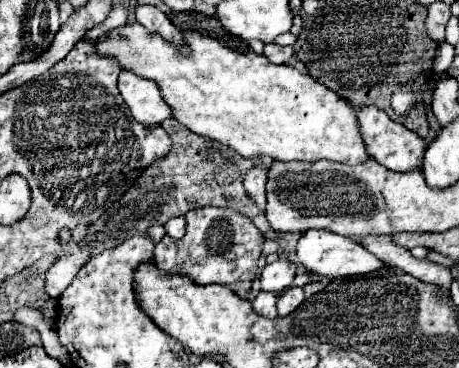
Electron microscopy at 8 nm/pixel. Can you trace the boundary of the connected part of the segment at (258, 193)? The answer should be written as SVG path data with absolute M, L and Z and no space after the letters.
M252 167L244 177L244 189L258 203L260 209L266 207L264 185L266 185L266 171L262 167Z

